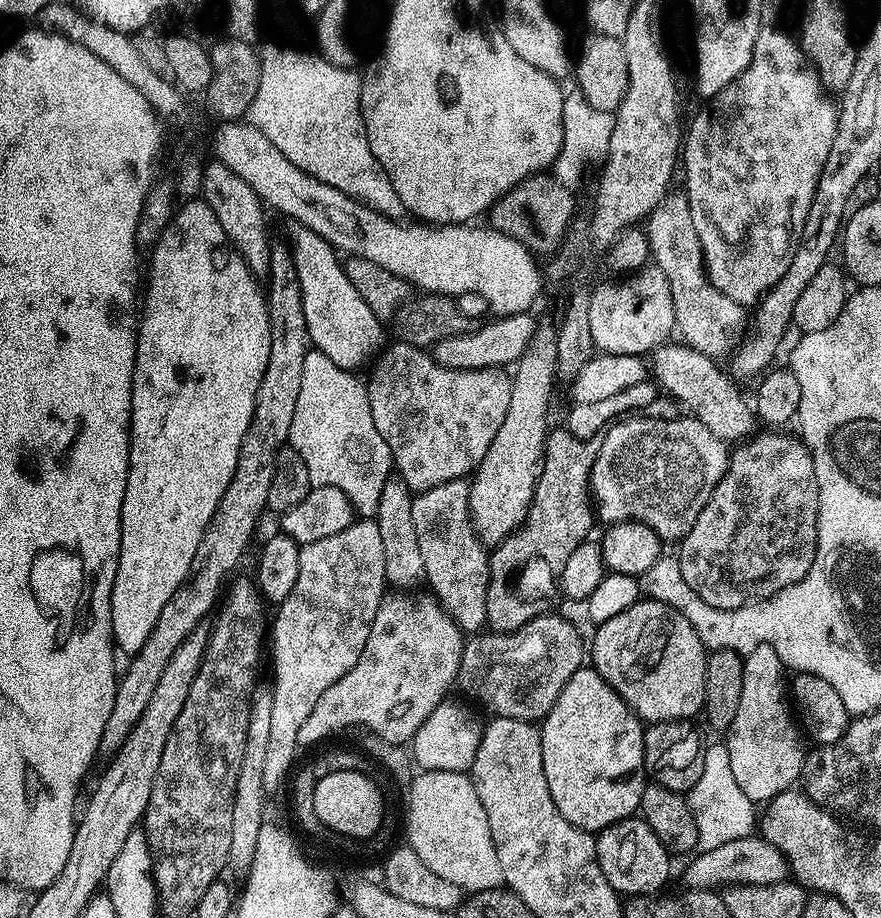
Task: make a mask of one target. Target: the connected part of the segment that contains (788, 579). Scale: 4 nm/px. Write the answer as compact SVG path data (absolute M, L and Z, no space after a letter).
M761 431L731 449L722 482L714 486L714 494L710 494L710 502L698 514L698 522L690 526L690 534L678 544L680 576L686 586L702 602L722 610L746 608L758 600L770 600L783 588L806 578L810 566L814 566L818 542L818 478L814 478L812 453L803 439L787 436L784 433L787 431L764 431L768 432Z

